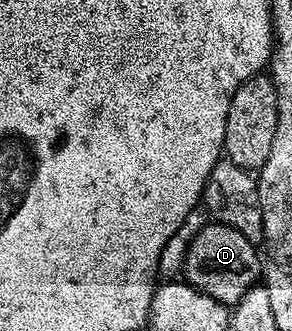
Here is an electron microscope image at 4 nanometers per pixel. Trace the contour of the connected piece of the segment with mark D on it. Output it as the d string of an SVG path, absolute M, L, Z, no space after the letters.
M206 223L194 235L183 268L184 280L190 285L230 307L236 305L251 286L258 284L262 273L263 261L258 246L247 240L235 227L220 223Z

